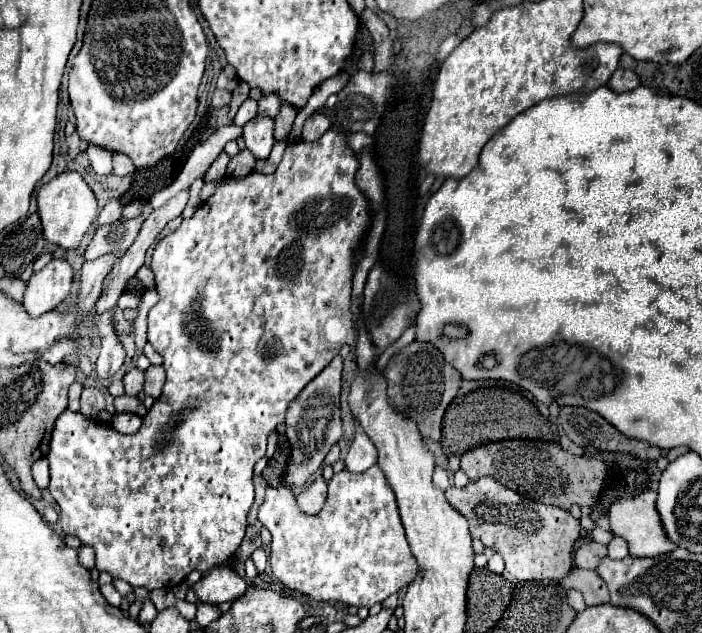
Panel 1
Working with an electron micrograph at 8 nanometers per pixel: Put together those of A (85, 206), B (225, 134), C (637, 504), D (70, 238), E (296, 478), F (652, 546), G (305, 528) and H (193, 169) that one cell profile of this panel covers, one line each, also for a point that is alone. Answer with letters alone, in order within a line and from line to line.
A D
B H
C F
E
G

